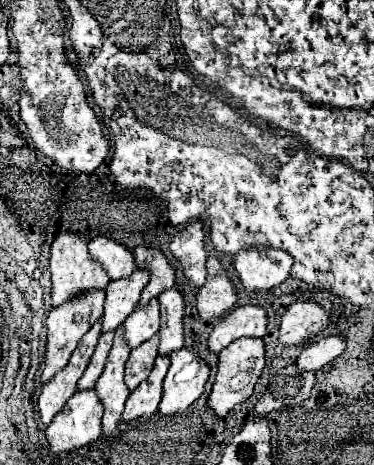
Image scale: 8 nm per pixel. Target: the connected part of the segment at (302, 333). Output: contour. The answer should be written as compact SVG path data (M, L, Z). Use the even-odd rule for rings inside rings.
M294 302L282 316L278 342L282 346L298 346L322 332L330 322L328 318L328 312L316 302Z

